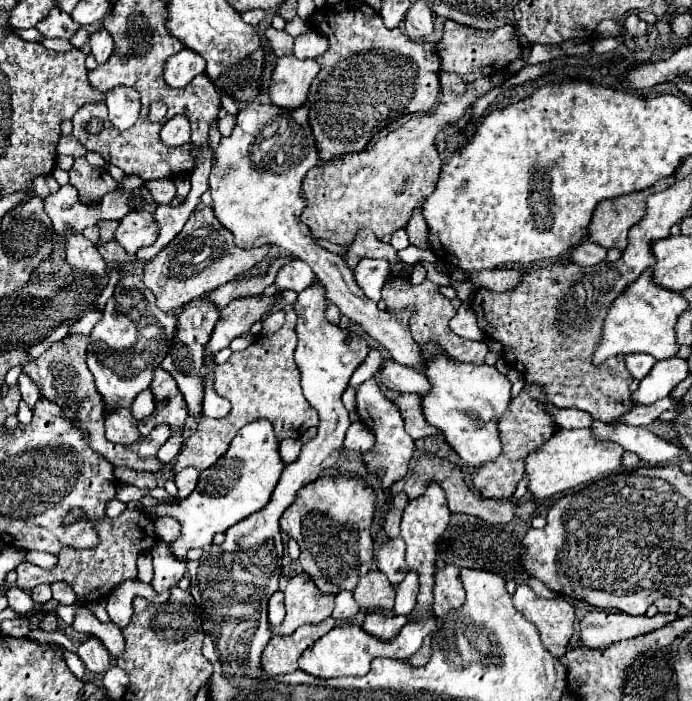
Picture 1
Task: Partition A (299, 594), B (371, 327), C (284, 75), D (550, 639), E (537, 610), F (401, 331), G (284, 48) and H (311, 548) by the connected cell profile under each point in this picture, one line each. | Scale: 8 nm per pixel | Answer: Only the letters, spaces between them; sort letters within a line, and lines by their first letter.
A
B F
C
D E
G
H

